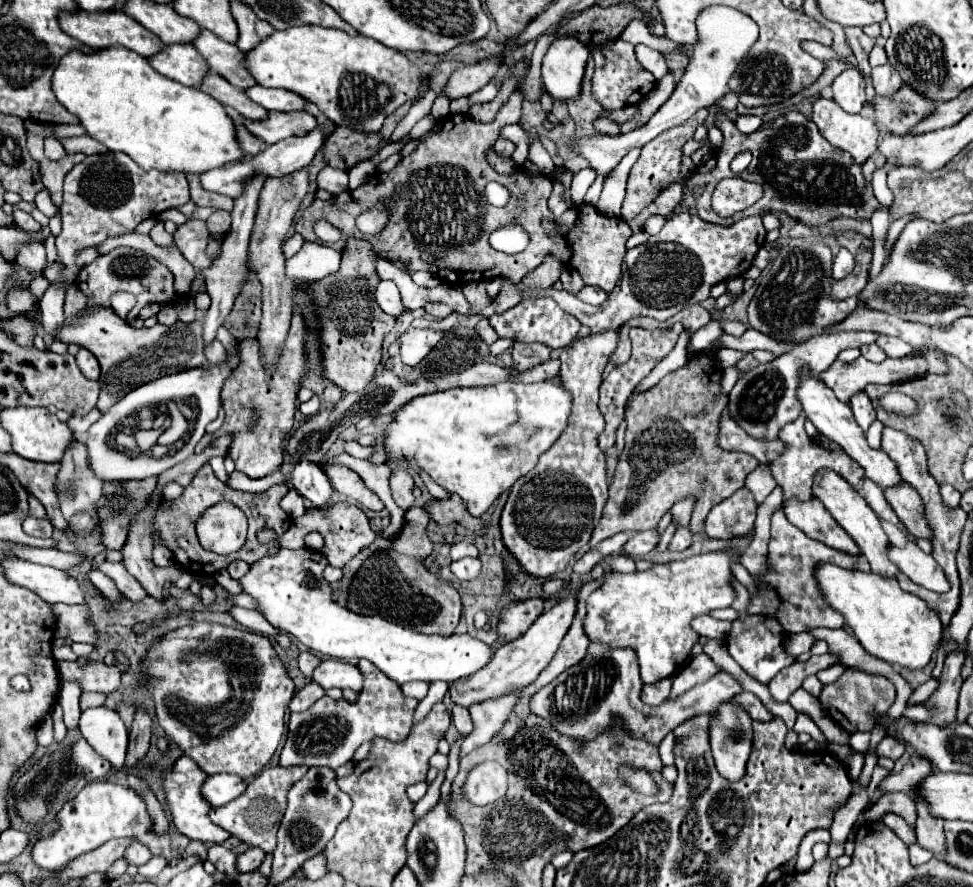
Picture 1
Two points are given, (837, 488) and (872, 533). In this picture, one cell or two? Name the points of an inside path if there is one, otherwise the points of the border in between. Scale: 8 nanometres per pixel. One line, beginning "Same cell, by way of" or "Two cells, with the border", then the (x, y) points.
Same cell, by way of (869, 534)

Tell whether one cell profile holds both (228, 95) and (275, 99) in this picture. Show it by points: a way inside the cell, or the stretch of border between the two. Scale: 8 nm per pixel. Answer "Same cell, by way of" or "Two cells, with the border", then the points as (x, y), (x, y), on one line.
Two cells, with the border (246, 91), (250, 100), (253, 100), (256, 104), (263, 106), (269, 111)

